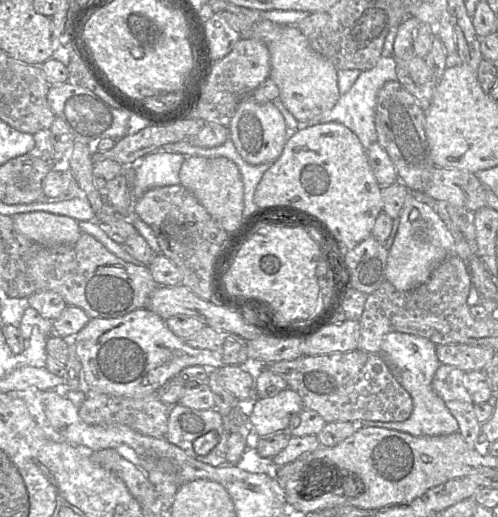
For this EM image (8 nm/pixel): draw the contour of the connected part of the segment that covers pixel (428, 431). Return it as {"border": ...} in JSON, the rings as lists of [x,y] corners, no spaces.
{"border":[[[390,332],[384,336],[381,355],[389,364],[399,383],[410,394],[413,409],[411,415],[405,421],[360,421],[362,428],[385,428],[405,432],[412,436],[441,436],[458,432],[459,425],[456,418],[432,387],[434,375],[441,365],[436,354],[436,346],[426,338],[408,333]]]}

